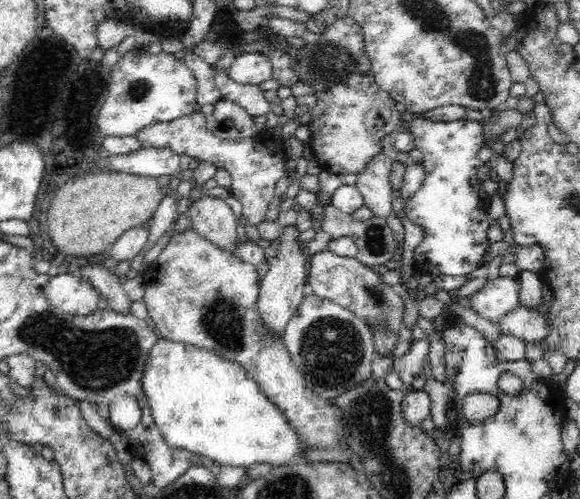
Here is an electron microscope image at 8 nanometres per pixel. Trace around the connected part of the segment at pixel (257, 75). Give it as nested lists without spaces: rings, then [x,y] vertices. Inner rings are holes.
[[[248,49],[240,50],[238,57],[235,57],[231,63],[228,74],[234,82],[248,86],[250,84],[262,83],[268,81],[271,75],[270,61],[262,54],[255,54]]]

